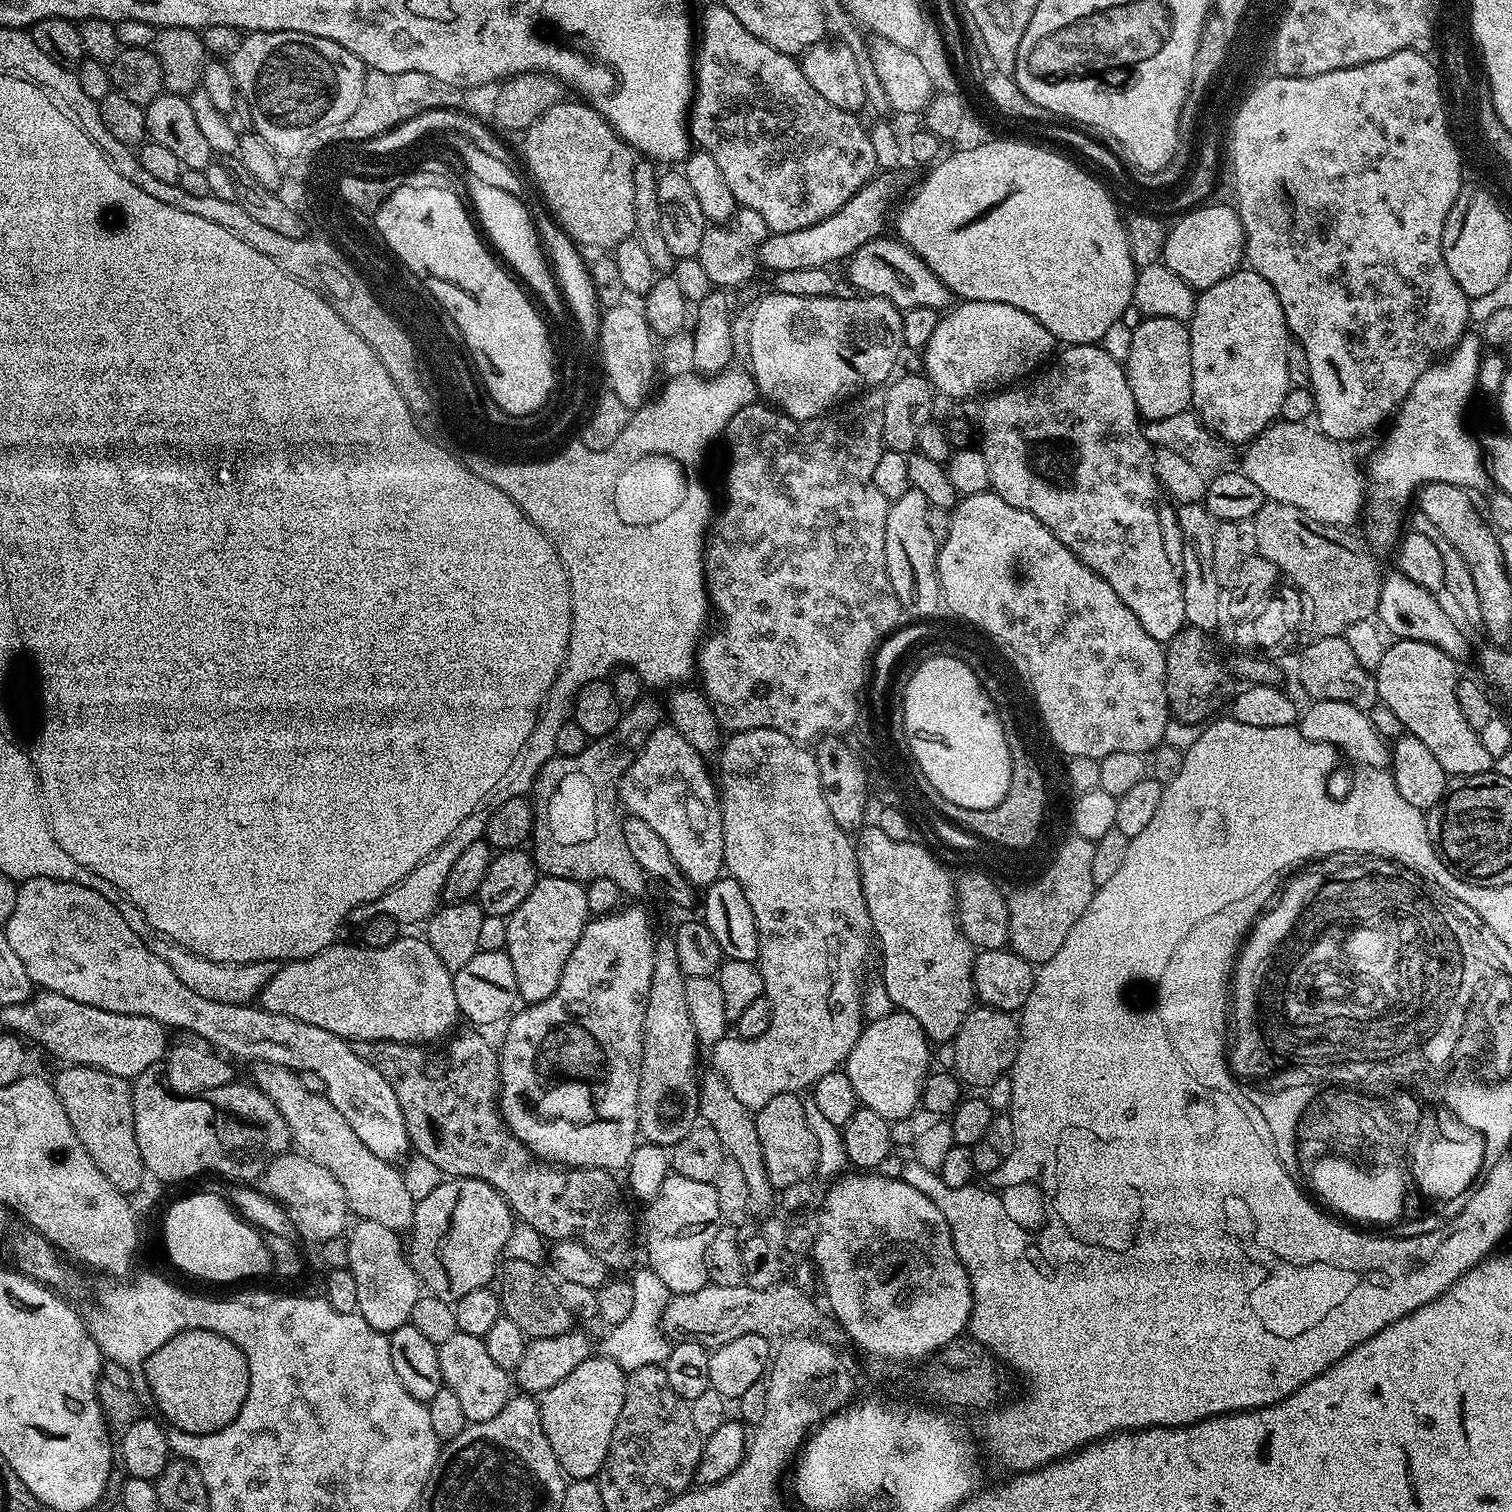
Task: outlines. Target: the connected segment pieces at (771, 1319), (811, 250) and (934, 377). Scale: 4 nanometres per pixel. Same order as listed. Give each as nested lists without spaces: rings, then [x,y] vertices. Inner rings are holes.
[[[781,1282],[766,1290],[754,1290],[745,1283],[738,1286],[708,1283],[702,1290],[673,1295],[664,1305],[660,1326],[664,1335],[673,1341],[696,1340],[709,1350],[726,1342],[734,1342],[734,1338],[742,1338],[742,1334],[758,1334],[769,1342],[776,1342],[781,1338],[812,1334],[817,1331],[815,1328],[820,1328],[819,1335],[825,1341],[841,1339],[840,1325],[832,1318],[823,1320],[820,1308],[814,1301],[811,1295],[803,1293],[793,1282]]]
[[[900,170],[881,171],[875,178],[862,185],[852,195],[850,202],[846,202],[822,222],[806,226],[802,230],[773,232],[767,236],[756,251],[759,267],[769,268],[769,273],[775,274],[782,270],[807,270],[809,266],[827,268],[835,265],[835,260],[847,261],[849,256],[855,254],[862,246],[866,246],[866,242],[879,240],[885,235],[884,227],[887,224],[889,227],[890,213],[905,195],[903,192],[904,176]]]
[[[965,300],[941,315],[938,330],[922,350],[922,372],[937,393],[953,398],[972,396],[983,388],[995,389],[999,380],[1008,386],[1035,373],[1053,355],[1052,344],[1050,330],[1030,318],[1026,310],[1002,302]]]

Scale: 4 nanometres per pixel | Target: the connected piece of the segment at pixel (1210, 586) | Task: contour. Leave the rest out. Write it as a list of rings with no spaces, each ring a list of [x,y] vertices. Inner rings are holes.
[[[1203,503],[1181,504],[1175,510],[1176,524],[1180,527],[1180,544],[1184,547],[1180,560],[1178,556],[1178,568],[1182,573],[1182,602],[1186,602],[1186,621],[1191,627],[1212,634],[1220,624],[1220,608],[1222,612],[1222,580],[1214,570],[1212,513]]]

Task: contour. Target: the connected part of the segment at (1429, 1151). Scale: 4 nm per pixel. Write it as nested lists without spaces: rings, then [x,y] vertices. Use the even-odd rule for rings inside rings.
[[[1439,1112],[1425,1117],[1418,1142],[1414,1142],[1412,1160],[1414,1178],[1422,1186],[1421,1195],[1437,1201],[1452,1200],[1462,1193],[1465,1195],[1479,1179],[1486,1164],[1485,1142],[1482,1136],[1469,1132],[1463,1125],[1451,1121],[1448,1114]],[[1424,1166],[1430,1174],[1424,1173]]]

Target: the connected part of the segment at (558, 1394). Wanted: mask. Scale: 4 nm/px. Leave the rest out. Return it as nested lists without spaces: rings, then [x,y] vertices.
[[[591,1356],[541,1395],[538,1403],[543,1430],[565,1477],[589,1480],[599,1475],[625,1402],[626,1384],[624,1369],[603,1356]]]

